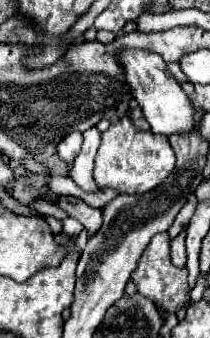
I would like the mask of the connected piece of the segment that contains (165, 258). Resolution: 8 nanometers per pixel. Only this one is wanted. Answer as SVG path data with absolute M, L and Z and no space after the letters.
M162 232L162 234L156 234L152 240L150 240L150 246L148 250L140 256L138 260L138 266L132 274L132 282L136 284L138 292L146 298L150 298L154 304L158 304L158 310L168 310L168 312L176 312L178 306L186 304L190 300L190 290L188 290L188 270L186 268L176 268L172 262L170 262L170 236L168 232Z

